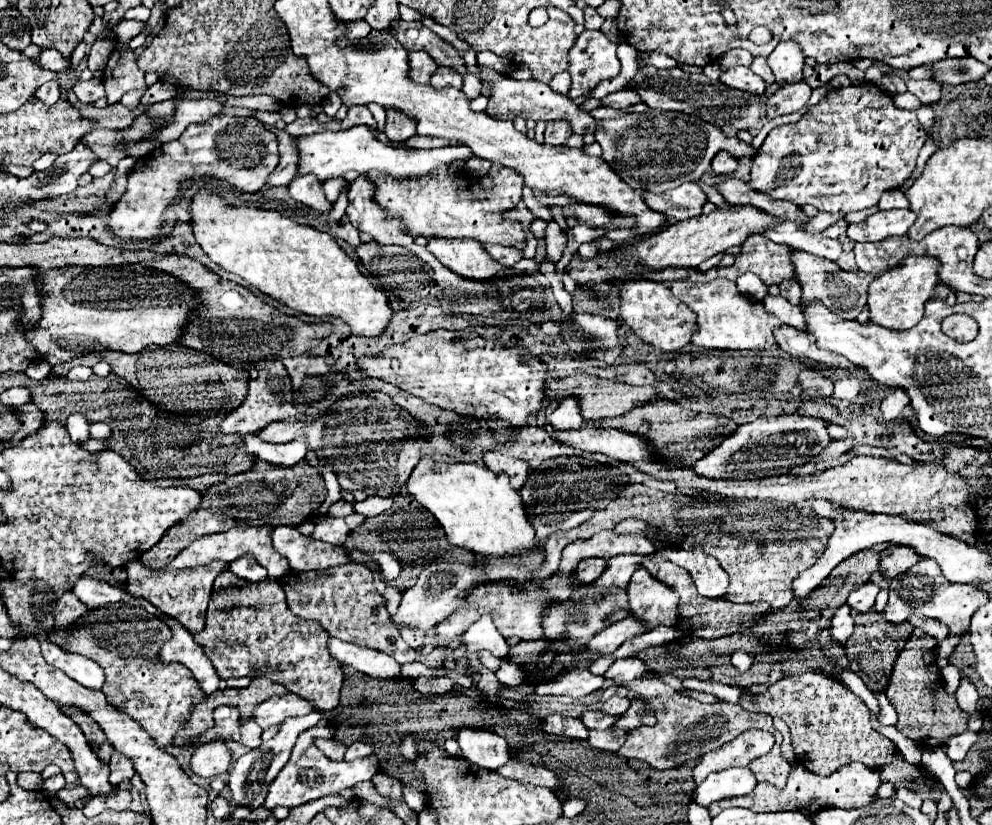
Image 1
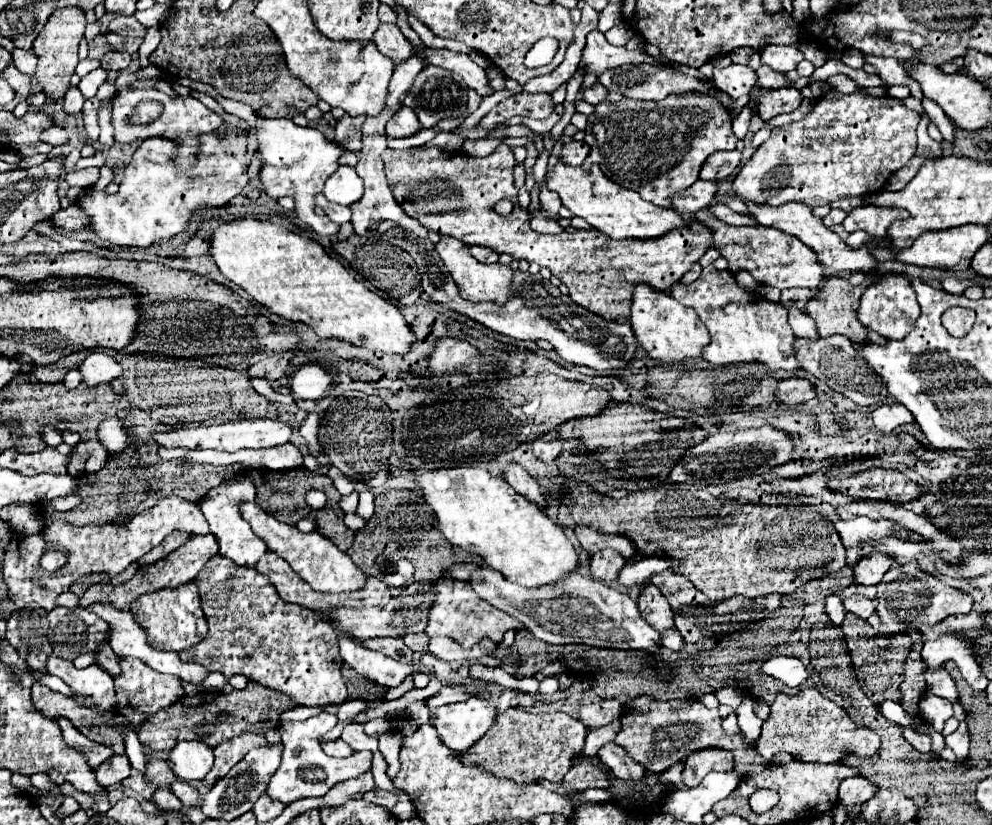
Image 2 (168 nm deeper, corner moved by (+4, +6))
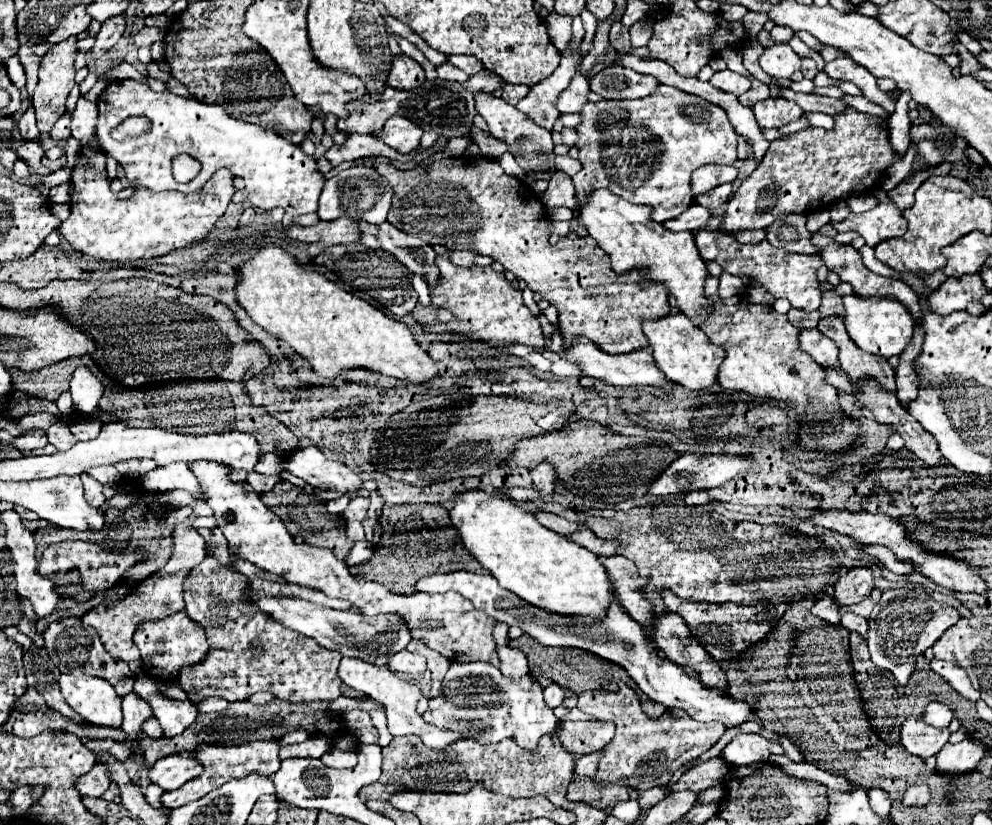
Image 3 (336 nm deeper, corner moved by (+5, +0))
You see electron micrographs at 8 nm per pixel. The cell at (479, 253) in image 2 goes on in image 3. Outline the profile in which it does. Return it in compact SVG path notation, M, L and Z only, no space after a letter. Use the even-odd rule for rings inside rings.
M452 251L450 253L450 259L452 259L454 265L460 265L460 267L474 267L474 265L486 267L486 265L492 265L492 259L490 257L478 255L474 251Z

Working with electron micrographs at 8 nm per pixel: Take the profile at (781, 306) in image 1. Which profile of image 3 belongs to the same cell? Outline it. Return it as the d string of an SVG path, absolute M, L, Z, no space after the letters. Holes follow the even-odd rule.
M802 329L798 339L800 339L800 347L806 353L810 353L818 365L840 367L836 343L830 341L826 335L822 335L818 329Z

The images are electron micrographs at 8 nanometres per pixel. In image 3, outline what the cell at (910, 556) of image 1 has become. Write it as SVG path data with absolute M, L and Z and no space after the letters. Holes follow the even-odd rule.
M854 567L848 569L834 583L834 599L840 605L852 605L864 601L874 589L874 573L870 567Z

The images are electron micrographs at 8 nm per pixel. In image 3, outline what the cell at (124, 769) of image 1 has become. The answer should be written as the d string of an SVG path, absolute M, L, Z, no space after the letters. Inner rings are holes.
M96 763L84 777L80 777L76 781L76 787L78 787L80 795L86 795L86 797L102 797L102 793L108 791L110 783L112 783L112 777L110 777L108 765Z

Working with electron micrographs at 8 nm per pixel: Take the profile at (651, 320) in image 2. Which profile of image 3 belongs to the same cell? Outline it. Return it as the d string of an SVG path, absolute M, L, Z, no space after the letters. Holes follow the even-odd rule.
M668 313L666 317L654 321L642 321L642 329L650 343L652 357L658 363L658 369L670 381L680 383L690 391L702 391L716 383L716 373L726 353L722 347L714 345L706 333L696 327L684 313Z

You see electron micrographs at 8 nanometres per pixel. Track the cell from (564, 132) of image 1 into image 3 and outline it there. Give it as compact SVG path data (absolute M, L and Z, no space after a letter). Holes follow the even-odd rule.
M554 171L550 175L548 189L542 193L542 203L546 207L568 207L568 209L576 209L572 179L566 173Z

